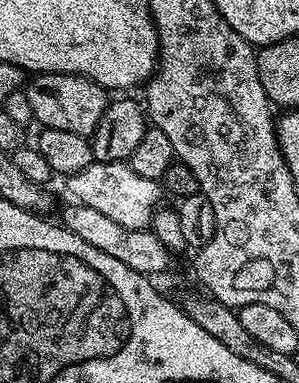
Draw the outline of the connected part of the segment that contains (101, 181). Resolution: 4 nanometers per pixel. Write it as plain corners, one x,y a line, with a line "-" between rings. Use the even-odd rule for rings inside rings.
93,161
90,167
82,167
77,173
67,174
66,181
68,181
68,193
72,196
69,198
73,202
86,207
94,207
94,211
99,211
101,215
114,219
114,223
122,223
122,227
147,230
152,224
152,216
161,204
162,186
160,182
142,179
142,175
138,175
138,171
134,171
131,164
123,161

